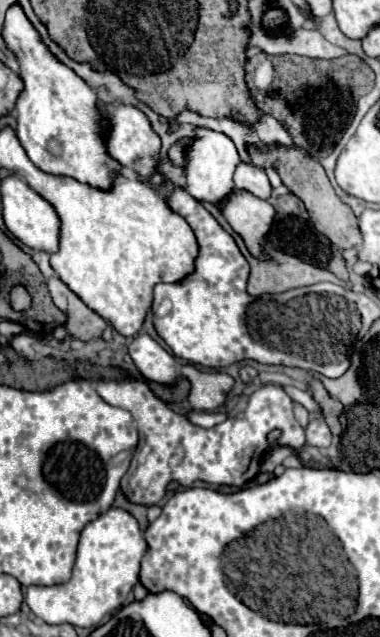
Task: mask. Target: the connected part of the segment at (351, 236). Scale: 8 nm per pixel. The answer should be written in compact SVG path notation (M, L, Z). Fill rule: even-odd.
M267 147L265 153L251 151L249 157L259 167L269 167L269 165L277 167L277 173L279 173L281 181L289 187L289 191L293 195L297 195L305 203L315 229L319 233L323 233L333 245L337 245L339 249L353 249L353 247L359 247L363 243L355 213L351 211L349 205L345 205L337 197L337 193L335 193L327 173L325 173L325 169L315 159L311 159L303 149L275 149L275 147Z

